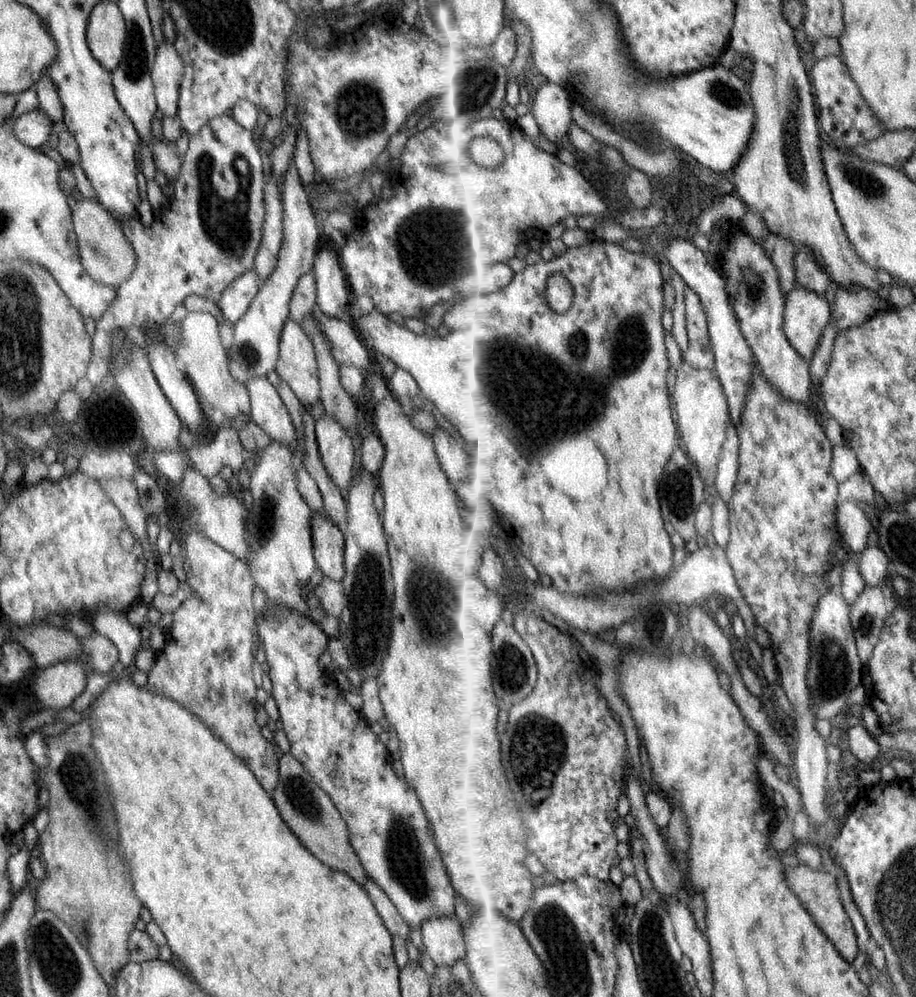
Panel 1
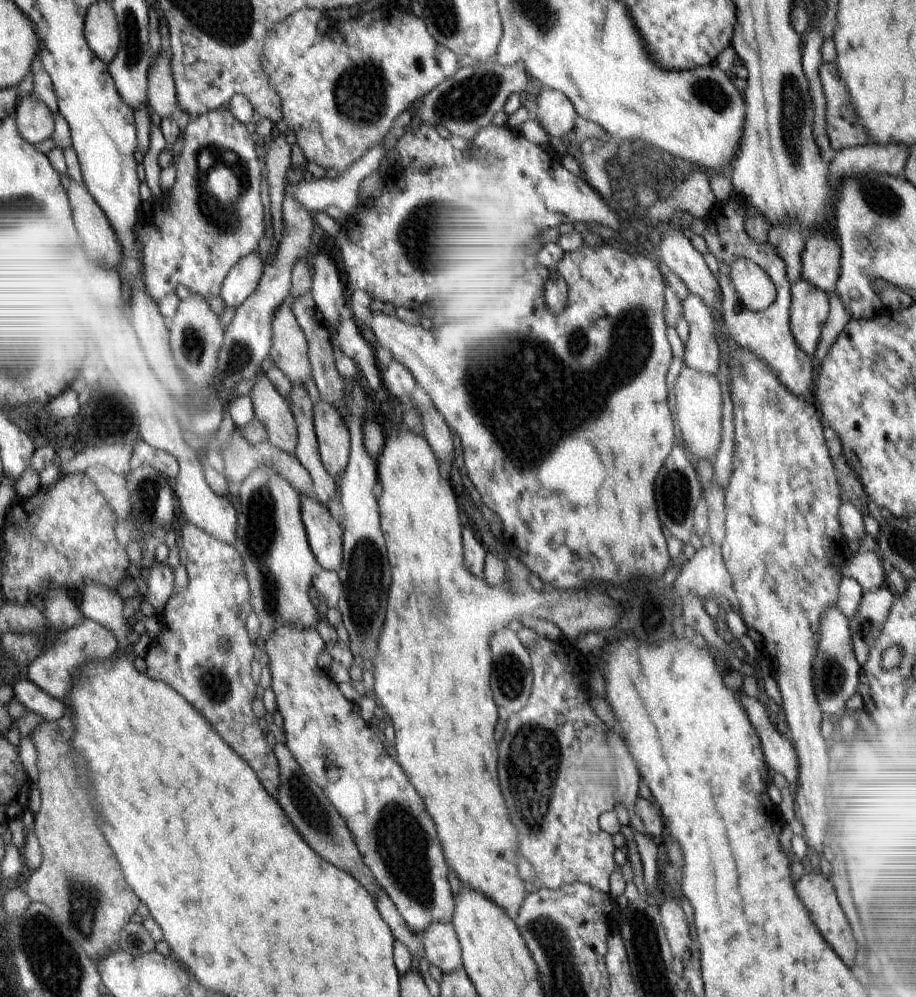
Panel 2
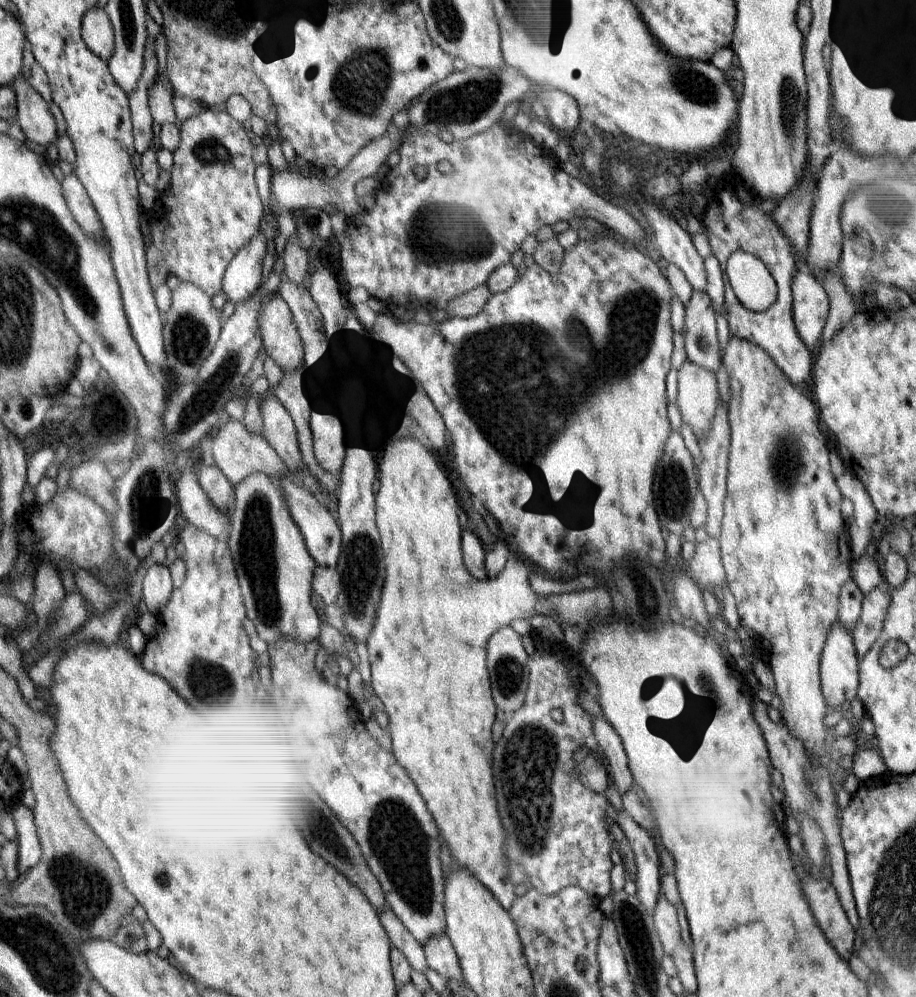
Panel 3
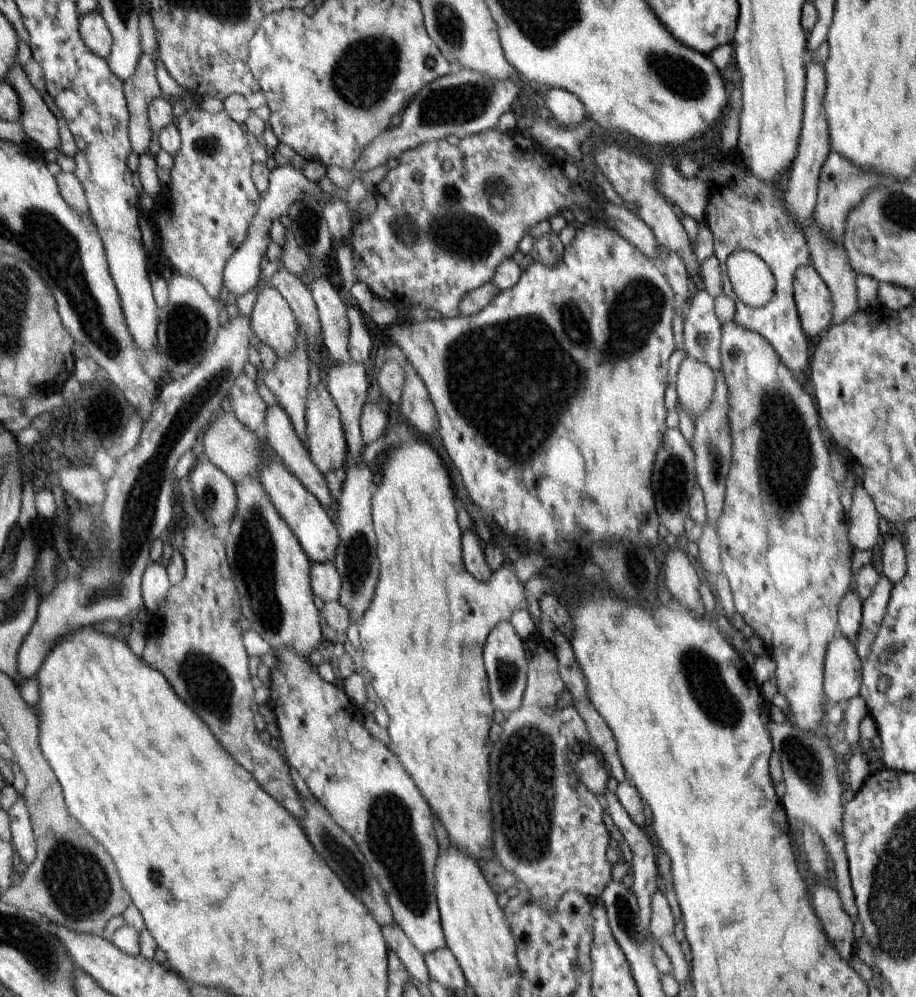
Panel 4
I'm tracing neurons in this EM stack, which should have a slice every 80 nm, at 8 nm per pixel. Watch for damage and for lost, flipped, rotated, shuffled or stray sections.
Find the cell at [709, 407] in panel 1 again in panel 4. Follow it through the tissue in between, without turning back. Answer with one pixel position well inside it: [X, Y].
[696, 382]

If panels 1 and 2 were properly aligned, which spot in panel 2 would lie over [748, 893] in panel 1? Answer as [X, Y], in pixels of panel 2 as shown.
[748, 899]

